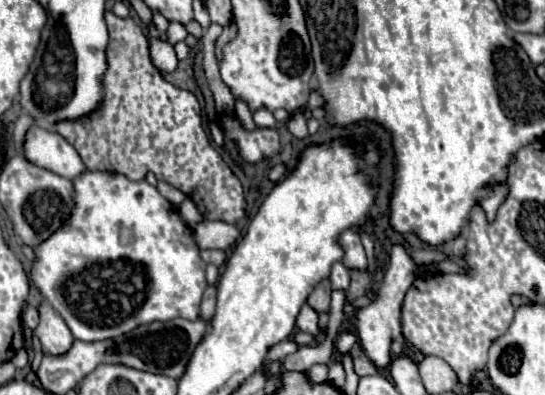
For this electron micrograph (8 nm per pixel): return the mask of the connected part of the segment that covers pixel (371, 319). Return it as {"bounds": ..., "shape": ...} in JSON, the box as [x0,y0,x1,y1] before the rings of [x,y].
{"bounds":[355,246,419,370],"shape":[[[393,246],[389,258],[391,258],[391,262],[389,262],[389,268],[385,272],[383,284],[381,284],[375,300],[369,306],[355,312],[357,336],[361,342],[361,348],[377,370],[387,370],[391,366],[391,342],[401,338],[401,304],[403,304],[407,290],[419,276],[419,266],[413,264],[413,260],[409,258],[409,254],[405,252],[403,246]]]}

